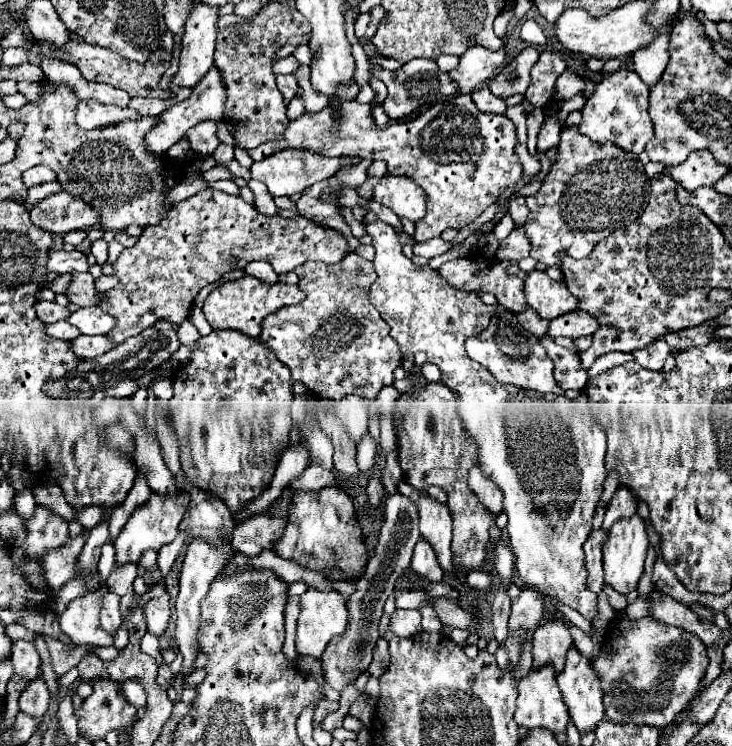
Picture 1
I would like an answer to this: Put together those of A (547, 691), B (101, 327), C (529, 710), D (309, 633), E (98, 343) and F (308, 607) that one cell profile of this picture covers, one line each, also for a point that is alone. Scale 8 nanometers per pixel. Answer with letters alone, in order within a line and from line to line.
A C
B
D F
E

